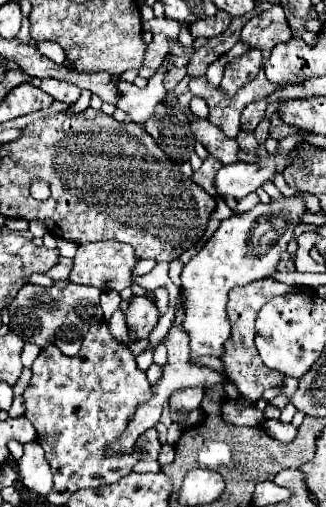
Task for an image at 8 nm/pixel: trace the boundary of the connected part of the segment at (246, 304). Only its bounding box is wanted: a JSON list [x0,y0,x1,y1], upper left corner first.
[221,282,295,402]

